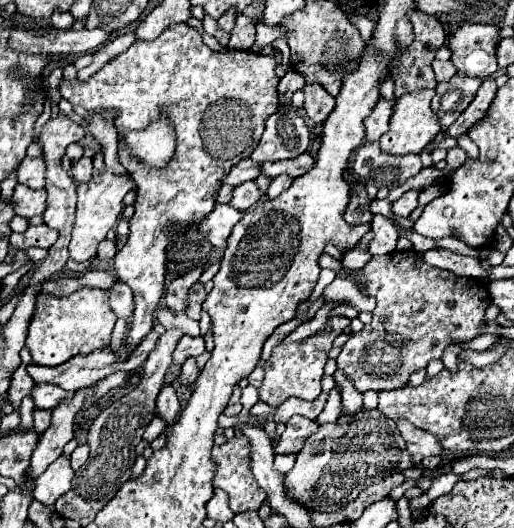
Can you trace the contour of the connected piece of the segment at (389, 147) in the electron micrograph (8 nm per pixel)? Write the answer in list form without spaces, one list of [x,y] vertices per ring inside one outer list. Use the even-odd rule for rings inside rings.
[[[421,89],[421,91],[413,91],[413,93],[407,93],[407,95],[395,99],[393,115],[391,115],[391,121],[389,121],[389,131],[379,139],[383,153],[393,153],[393,155],[419,153],[441,131],[437,117],[435,117],[435,113],[431,111],[431,105],[429,105],[433,95],[435,95],[433,89]]]

